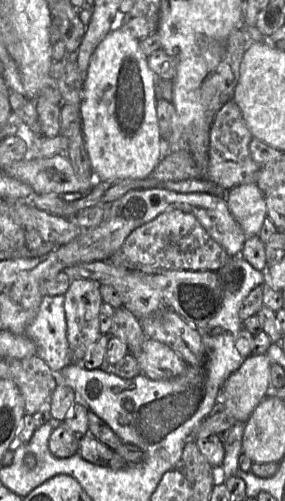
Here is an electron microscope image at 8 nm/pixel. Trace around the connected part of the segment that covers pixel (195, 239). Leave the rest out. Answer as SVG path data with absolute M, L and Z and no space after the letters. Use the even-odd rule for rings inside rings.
M181 210L165 211L133 230L123 243L121 252L135 264L173 270L217 272L229 259L224 248L210 236L199 220Z

